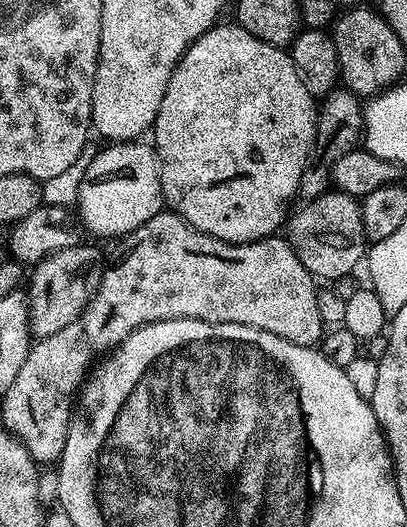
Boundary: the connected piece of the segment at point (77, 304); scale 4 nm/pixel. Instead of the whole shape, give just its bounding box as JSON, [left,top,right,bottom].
[27,243,99,338]

